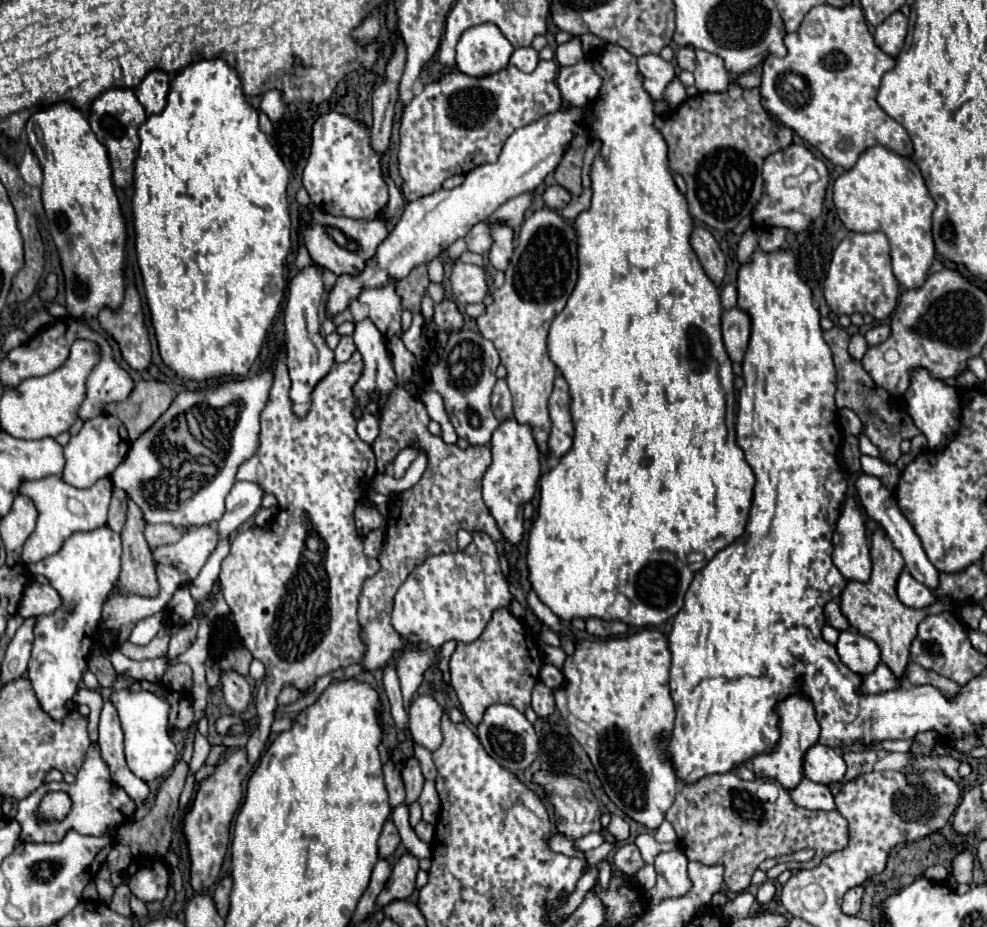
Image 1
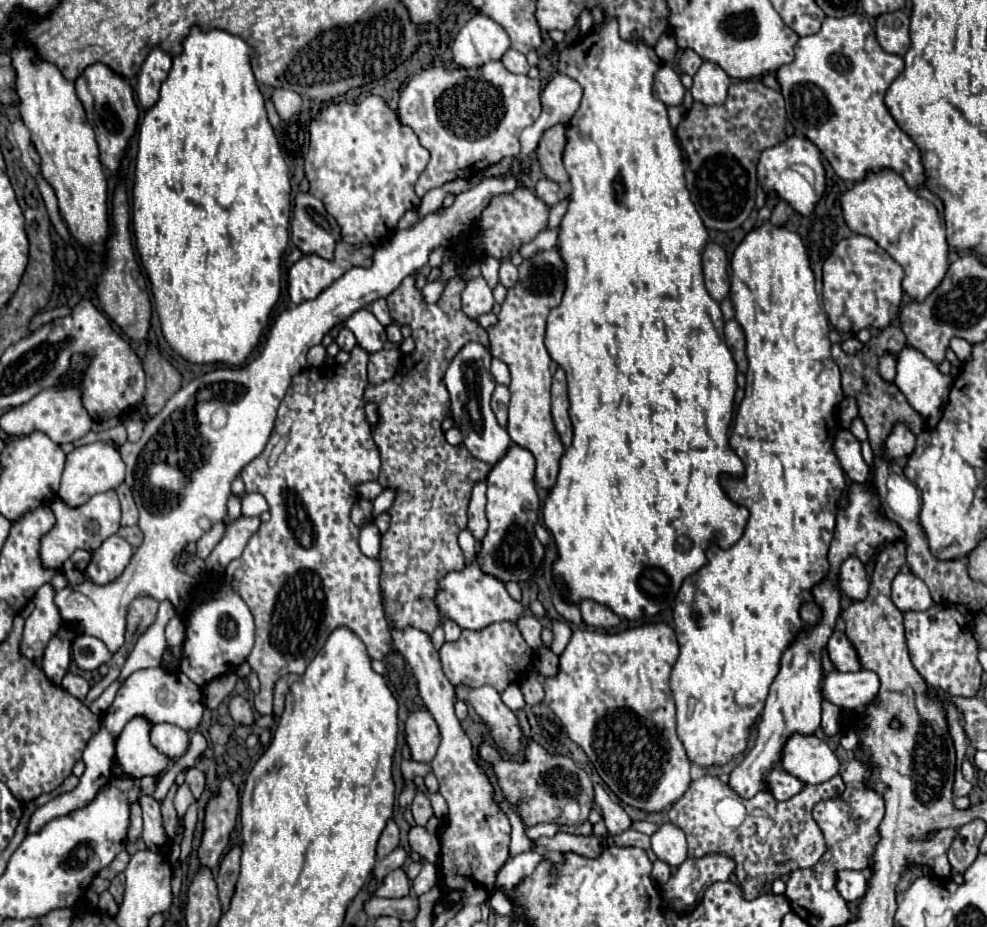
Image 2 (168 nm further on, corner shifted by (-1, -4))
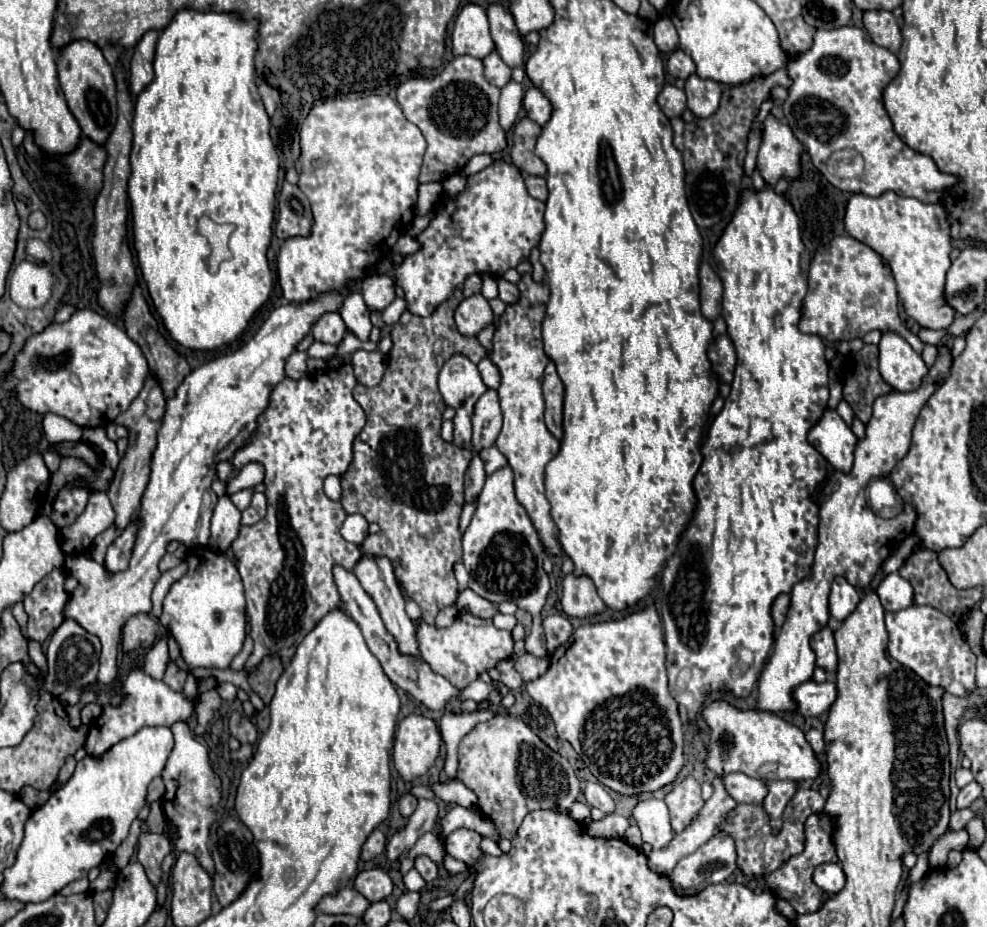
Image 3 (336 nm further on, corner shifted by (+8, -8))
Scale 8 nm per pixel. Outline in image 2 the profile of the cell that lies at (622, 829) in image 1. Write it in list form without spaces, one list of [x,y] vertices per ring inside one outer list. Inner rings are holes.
[[[600,784],[594,786],[594,802],[596,802],[596,806],[602,810],[602,818],[604,818],[606,826],[608,826],[608,832],[610,832],[612,836],[622,834],[624,830],[630,828],[630,822],[632,822],[632,820],[630,820],[630,816],[626,814],[626,810],[624,810],[620,804],[616,804]]]

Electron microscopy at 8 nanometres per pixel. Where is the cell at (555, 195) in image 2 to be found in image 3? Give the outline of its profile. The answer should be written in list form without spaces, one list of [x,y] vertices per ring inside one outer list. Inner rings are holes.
[[[527,176],[527,178],[525,178],[525,186],[527,186],[527,192],[529,192],[533,198],[537,198],[537,200],[541,200],[541,202],[547,200],[549,192],[547,192],[547,182],[545,182],[545,178],[541,178],[541,176]]]

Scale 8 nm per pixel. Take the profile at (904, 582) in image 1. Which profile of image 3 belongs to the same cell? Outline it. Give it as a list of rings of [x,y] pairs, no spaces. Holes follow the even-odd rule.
[[[897,572],[885,576],[879,582],[877,594],[879,594],[879,600],[887,612],[895,612],[895,610],[903,610],[903,608],[913,606],[913,588]]]

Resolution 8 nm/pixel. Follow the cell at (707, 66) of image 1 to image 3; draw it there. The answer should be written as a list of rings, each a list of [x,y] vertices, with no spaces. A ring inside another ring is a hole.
[[[693,74],[685,82],[685,94],[687,94],[687,108],[697,118],[707,118],[719,108],[721,86],[715,80],[705,80]]]

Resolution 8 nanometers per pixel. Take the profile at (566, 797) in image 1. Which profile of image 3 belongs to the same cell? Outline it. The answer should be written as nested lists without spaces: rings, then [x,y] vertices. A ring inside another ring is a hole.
[[[495,716],[477,724],[461,740],[457,778],[477,794],[483,812],[493,818],[507,840],[517,834],[529,812],[551,810],[569,814],[581,796],[581,784],[567,758],[541,742],[527,724],[509,716]]]

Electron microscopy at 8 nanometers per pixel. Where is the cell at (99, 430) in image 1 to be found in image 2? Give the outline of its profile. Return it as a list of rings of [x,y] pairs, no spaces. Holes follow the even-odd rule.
[[[94,442],[76,448],[66,456],[66,468],[62,472],[62,482],[58,498],[68,506],[82,506],[90,496],[116,490],[124,482],[124,462],[112,442]]]

